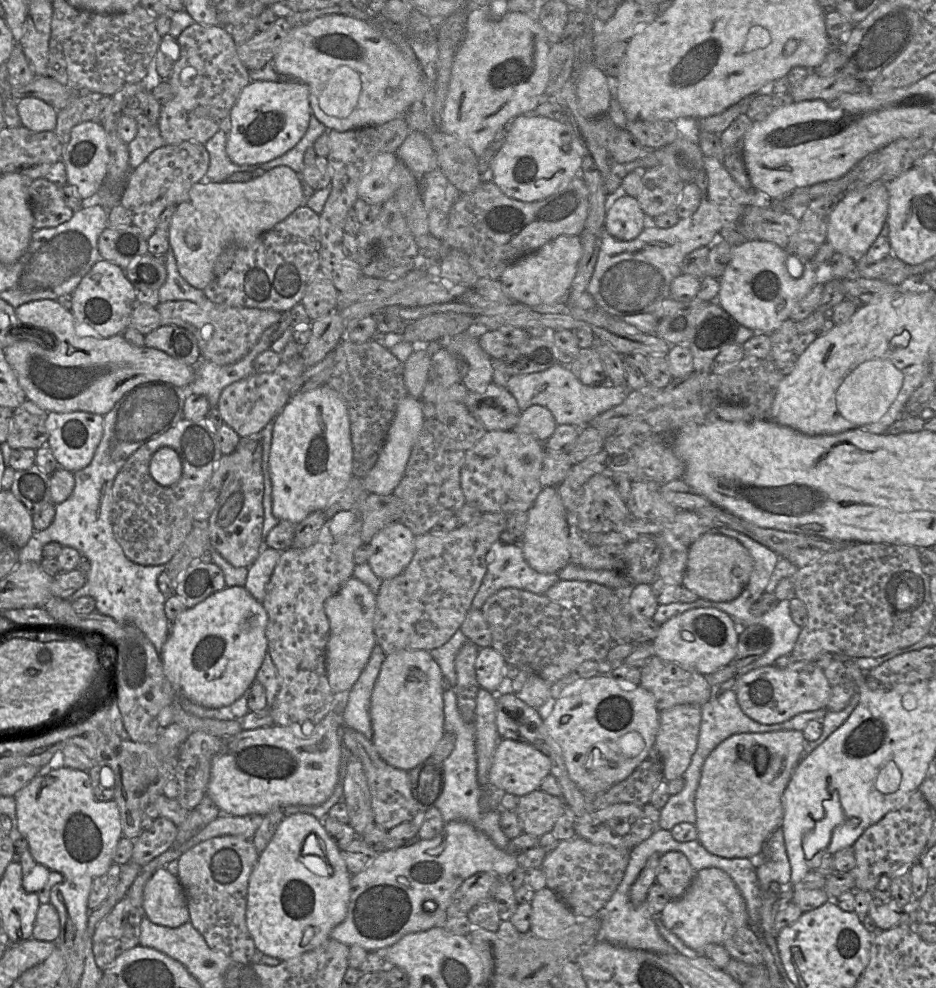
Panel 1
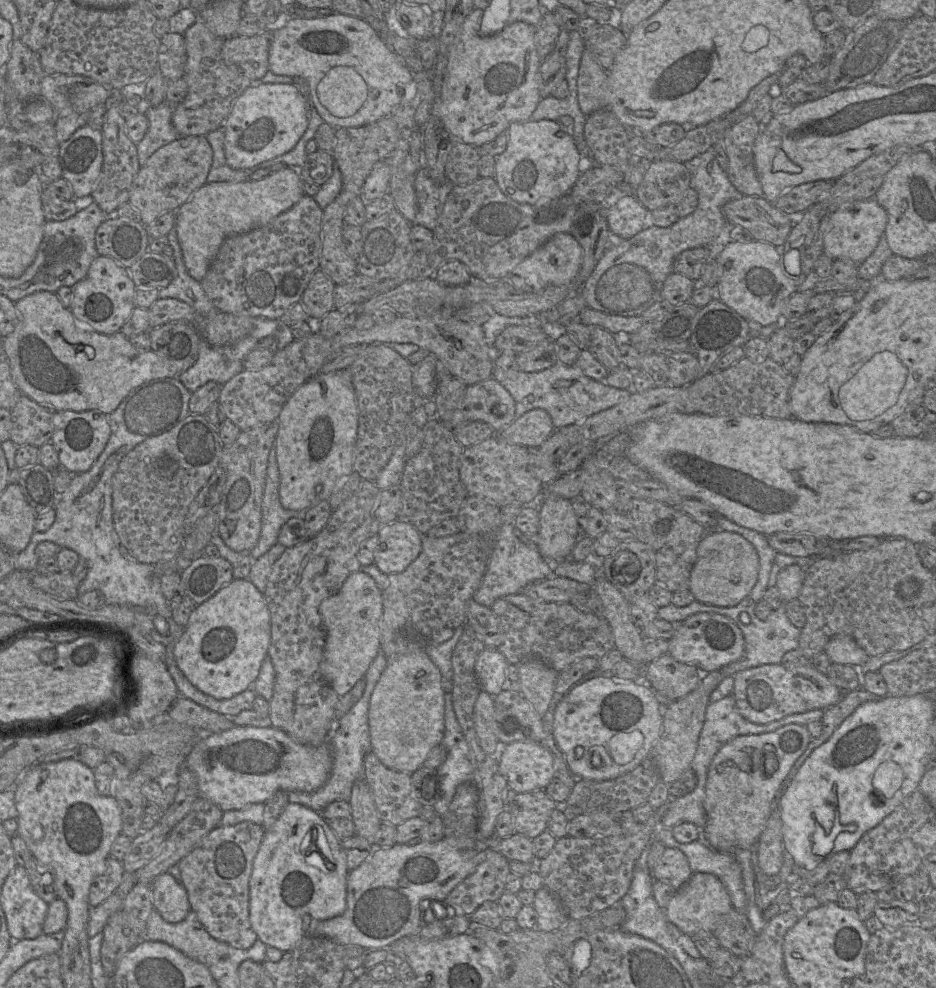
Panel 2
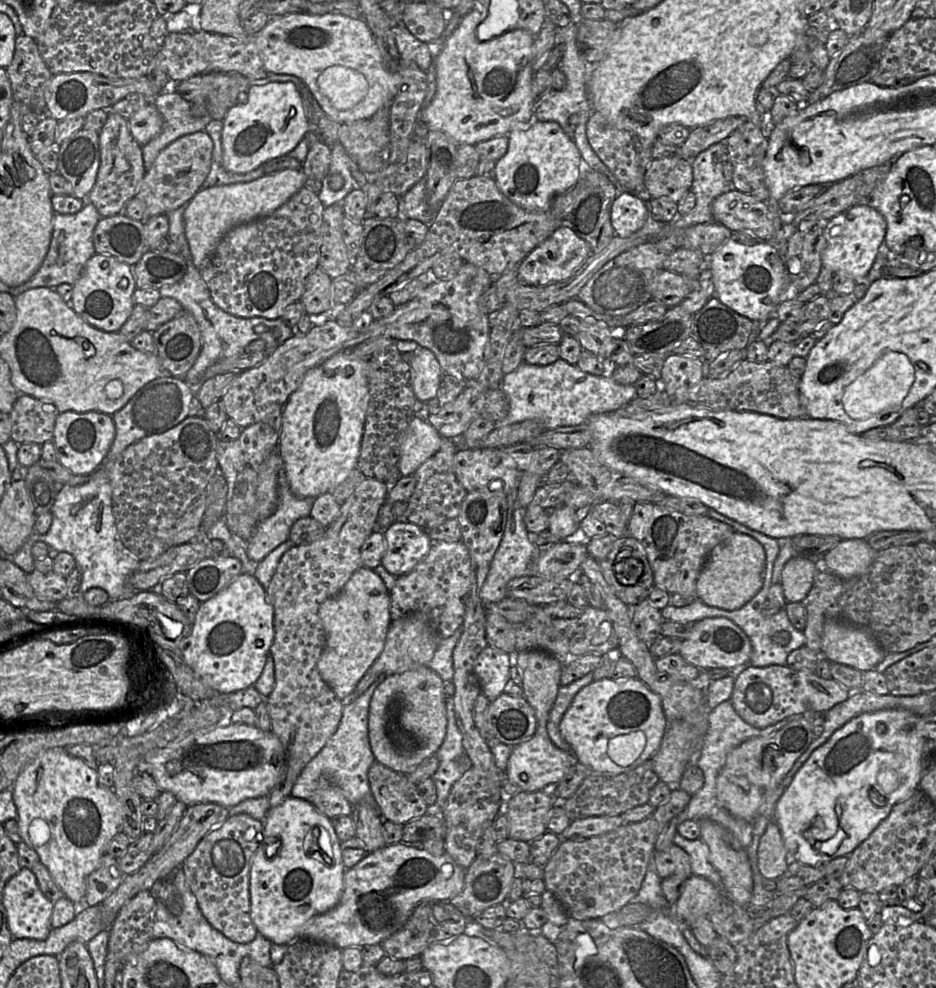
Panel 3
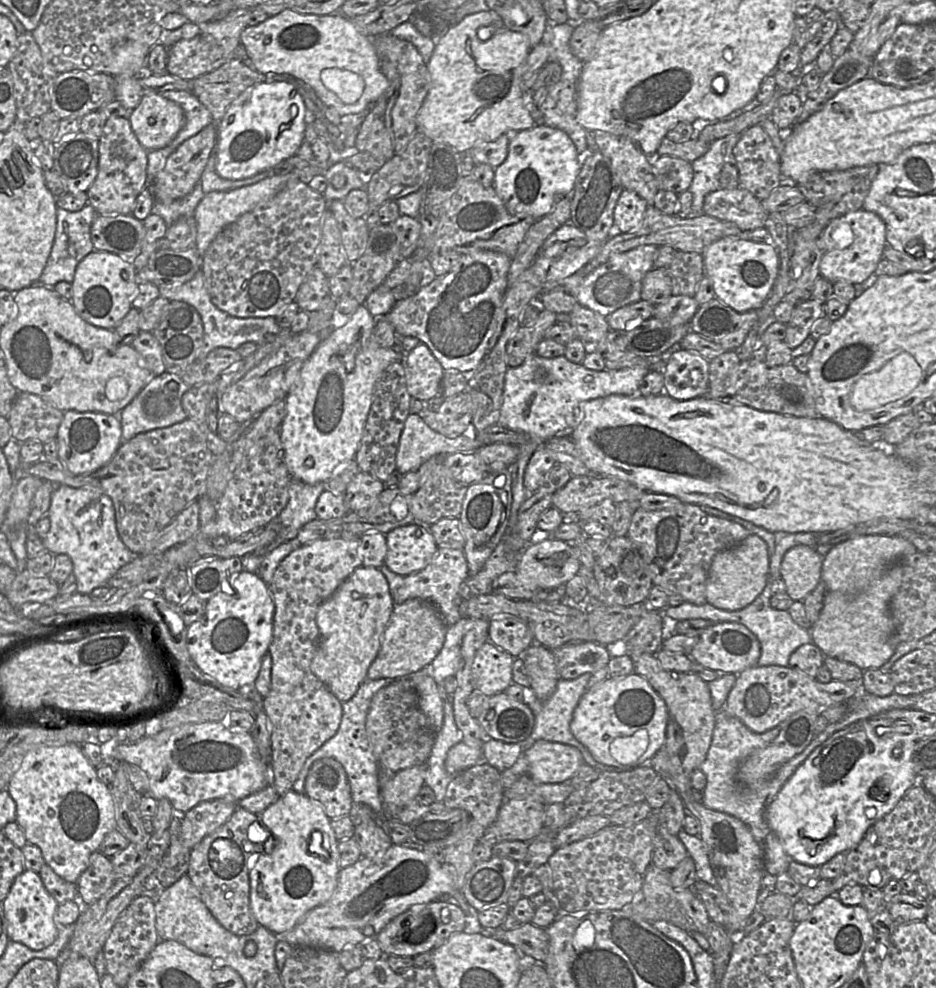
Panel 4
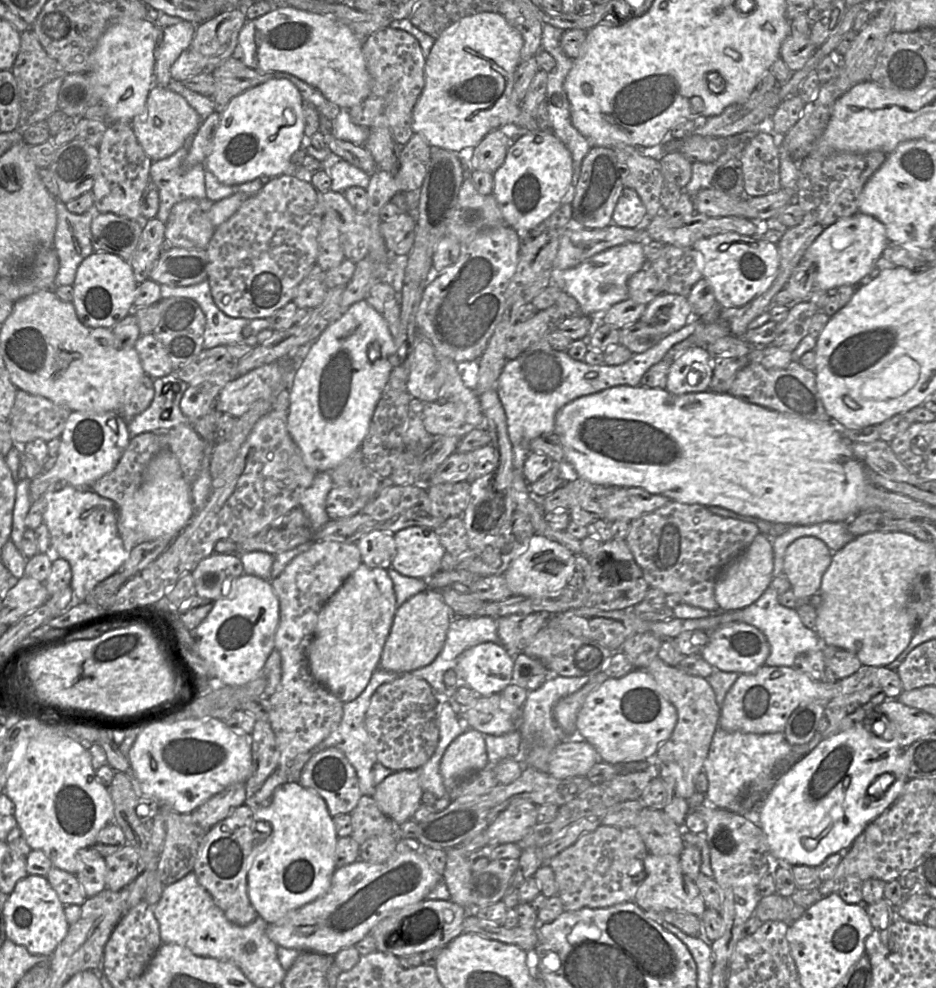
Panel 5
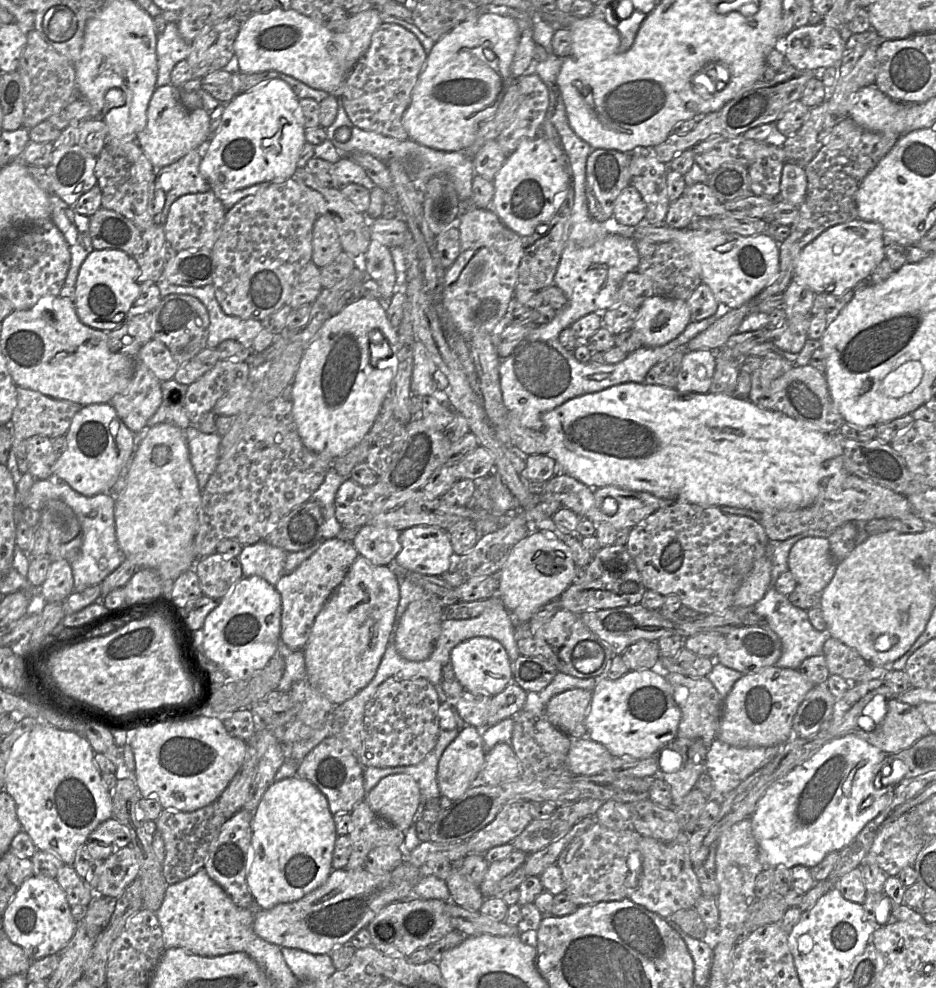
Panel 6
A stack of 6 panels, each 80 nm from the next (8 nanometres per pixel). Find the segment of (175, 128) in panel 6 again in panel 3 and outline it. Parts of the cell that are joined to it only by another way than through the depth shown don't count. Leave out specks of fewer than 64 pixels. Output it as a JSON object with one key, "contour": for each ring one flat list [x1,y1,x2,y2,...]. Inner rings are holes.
{"contour":[[148,103,128,119,133,138,141,145,147,144,162,130,163,118,153,103]]}

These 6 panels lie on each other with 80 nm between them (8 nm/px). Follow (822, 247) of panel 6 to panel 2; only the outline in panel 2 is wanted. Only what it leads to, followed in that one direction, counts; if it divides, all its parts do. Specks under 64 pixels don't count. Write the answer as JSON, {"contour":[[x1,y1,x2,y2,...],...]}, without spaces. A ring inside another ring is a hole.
{"contour":[[874,198,842,204,830,215,824,235,824,253,833,260,848,259,860,264,875,250,886,225,887,213]]}

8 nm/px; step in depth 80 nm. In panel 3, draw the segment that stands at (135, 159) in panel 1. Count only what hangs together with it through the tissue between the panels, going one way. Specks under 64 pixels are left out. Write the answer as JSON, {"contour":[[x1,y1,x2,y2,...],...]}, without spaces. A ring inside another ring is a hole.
{"contour":[[176,91,161,92,152,103,163,118,161,132,142,146,144,168,148,171,158,154,176,139,199,131,204,131,212,120,210,115,196,117,191,112,192,104]]}

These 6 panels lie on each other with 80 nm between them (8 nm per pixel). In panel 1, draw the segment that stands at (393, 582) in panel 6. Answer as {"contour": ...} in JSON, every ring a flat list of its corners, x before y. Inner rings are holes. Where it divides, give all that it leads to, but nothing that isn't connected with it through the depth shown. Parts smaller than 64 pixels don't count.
{"contour":[[351,576,336,594,325,601,324,610,329,622,329,635,325,647,328,683,334,693,349,691,358,680,376,644,376,594,365,583]]}

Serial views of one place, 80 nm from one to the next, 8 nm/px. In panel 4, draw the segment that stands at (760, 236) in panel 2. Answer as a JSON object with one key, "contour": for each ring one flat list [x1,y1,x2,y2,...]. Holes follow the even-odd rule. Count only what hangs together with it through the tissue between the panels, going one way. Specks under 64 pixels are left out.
{"contour":[[742,188,719,189,706,195,704,214,735,223,743,231,765,227,768,214,761,200]]}

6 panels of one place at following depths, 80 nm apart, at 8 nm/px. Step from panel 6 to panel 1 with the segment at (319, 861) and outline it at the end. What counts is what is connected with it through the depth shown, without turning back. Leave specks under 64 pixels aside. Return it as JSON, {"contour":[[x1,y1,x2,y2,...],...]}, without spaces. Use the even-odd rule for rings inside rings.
{"contour":[[307,813,284,817,267,847,258,855,249,878,247,928,257,951,281,961,324,942,331,930,347,916,352,874,322,820],[301,854,324,859,332,867,332,874,316,875,301,863]]}

